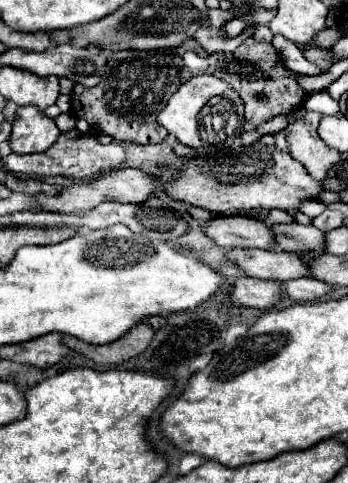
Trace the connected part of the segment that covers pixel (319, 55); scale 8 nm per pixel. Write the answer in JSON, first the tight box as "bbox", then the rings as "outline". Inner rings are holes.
{"bbox":[303,49,331,69],"outline":[[[307,49],[303,53],[311,63],[315,63],[317,67],[321,69],[329,69],[331,63],[329,63],[329,57],[327,57],[327,49]]]}

